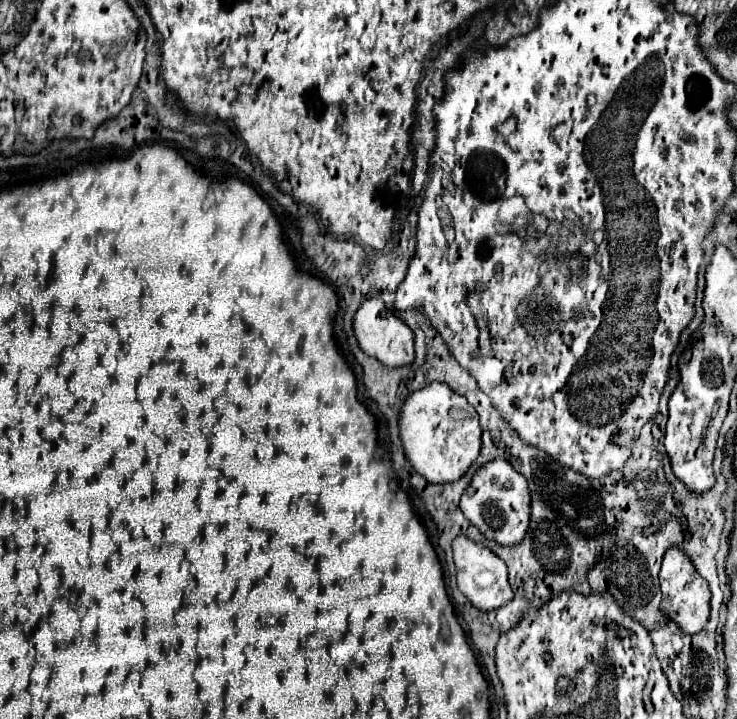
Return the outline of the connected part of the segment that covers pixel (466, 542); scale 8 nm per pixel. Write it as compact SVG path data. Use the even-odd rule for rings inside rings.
M459 534L453 540L453 558L455 558L455 566L457 566L457 586L473 602L473 606L489 612L489 610L495 610L495 608L507 604L513 598L511 586L507 582L505 562L499 556L495 556L485 544L475 542L465 534Z

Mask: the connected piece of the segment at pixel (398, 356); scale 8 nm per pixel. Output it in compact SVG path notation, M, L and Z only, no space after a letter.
M367 298L363 302L363 306L359 306L359 310L355 312L353 318L353 332L355 338L361 346L363 352L367 352L369 356L381 360L387 366L403 366L403 364L411 364L413 360L413 332L411 328L395 316L395 312L391 312L383 302L379 302L379 298Z

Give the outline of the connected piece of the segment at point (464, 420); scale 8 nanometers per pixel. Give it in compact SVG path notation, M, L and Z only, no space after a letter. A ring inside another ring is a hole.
M431 382L411 392L399 408L399 436L411 466L429 482L453 482L479 456L481 424L475 408L443 382Z

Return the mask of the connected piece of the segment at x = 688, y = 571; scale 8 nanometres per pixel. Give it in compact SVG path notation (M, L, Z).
M671 546L665 556L663 556L663 564L661 564L661 572L659 572L659 580L661 580L661 592L663 592L663 600L661 600L661 608L663 612L685 632L685 634L695 634L699 632L707 620L709 620L709 600L711 600L711 590L709 590L709 582L697 572L697 568L693 566L691 558L677 546Z

